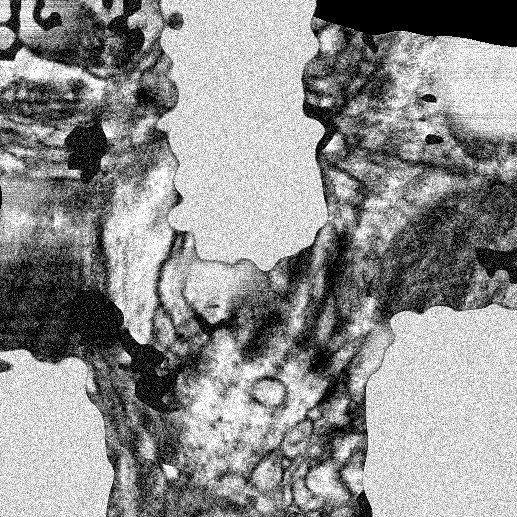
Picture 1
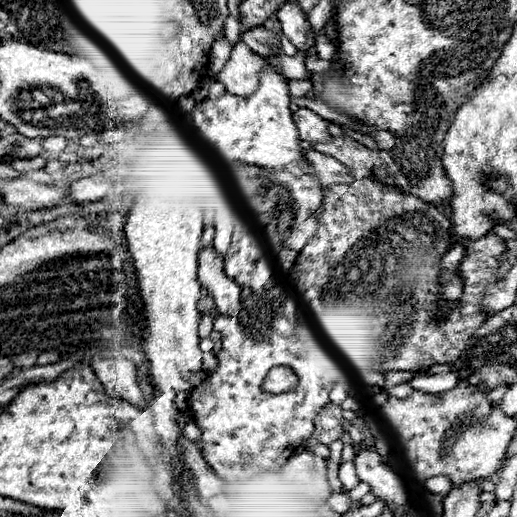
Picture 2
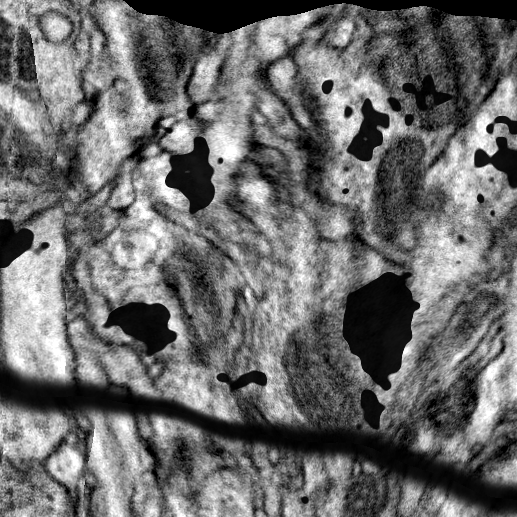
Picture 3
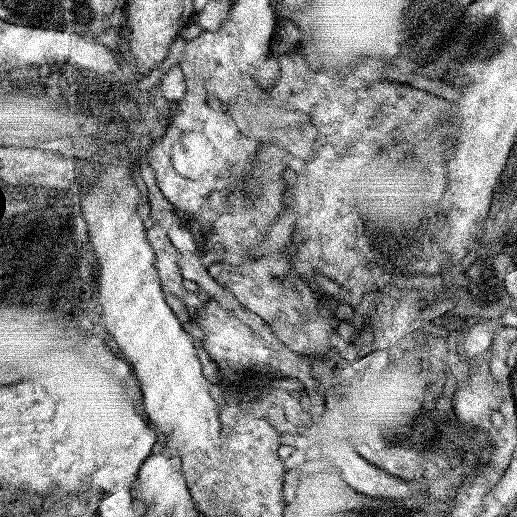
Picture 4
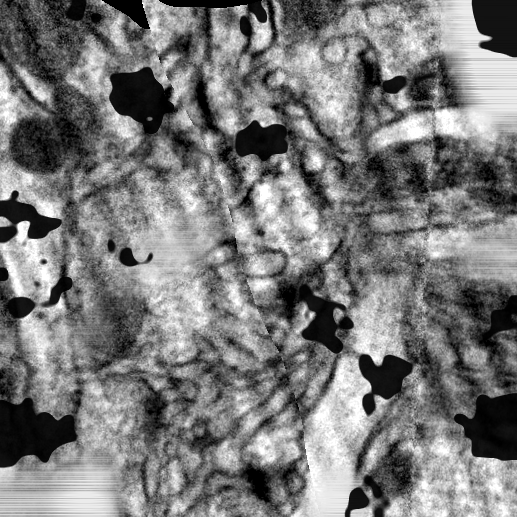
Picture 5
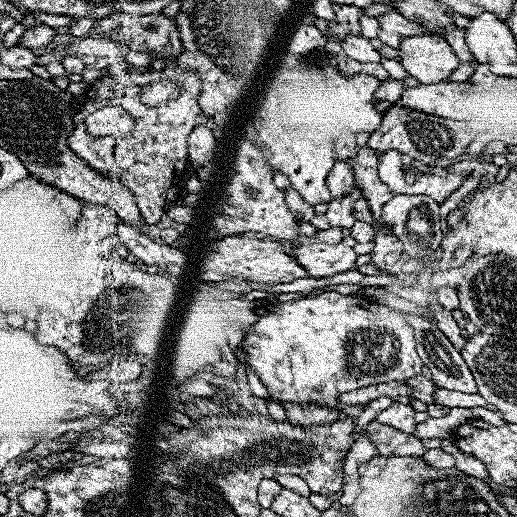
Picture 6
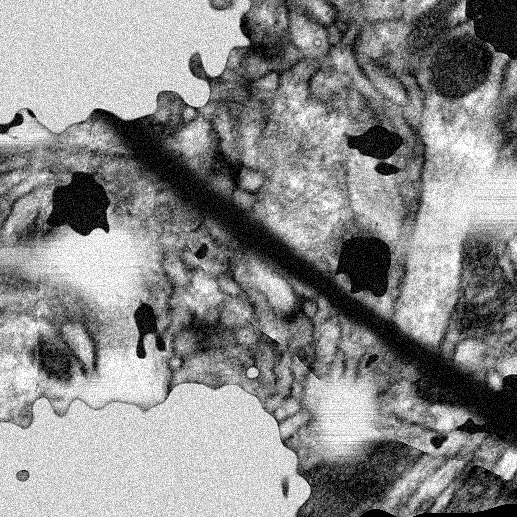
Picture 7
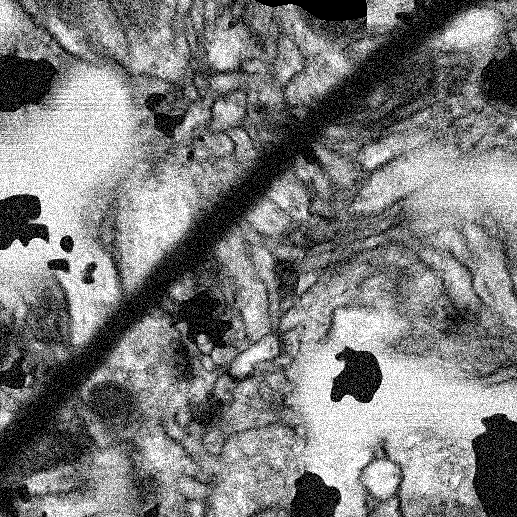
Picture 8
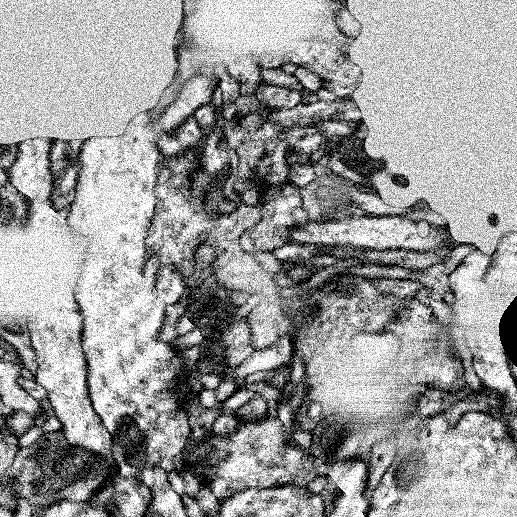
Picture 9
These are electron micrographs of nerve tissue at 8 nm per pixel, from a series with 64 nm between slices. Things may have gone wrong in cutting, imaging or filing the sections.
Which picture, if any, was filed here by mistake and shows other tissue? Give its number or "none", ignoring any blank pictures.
6

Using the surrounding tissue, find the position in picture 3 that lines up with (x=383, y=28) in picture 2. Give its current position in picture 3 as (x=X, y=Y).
(x=355, y=102)

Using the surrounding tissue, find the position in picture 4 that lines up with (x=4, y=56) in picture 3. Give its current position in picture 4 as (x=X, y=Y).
(x=59, y=10)

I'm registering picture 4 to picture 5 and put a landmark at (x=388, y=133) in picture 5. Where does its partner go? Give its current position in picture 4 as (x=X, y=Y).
(x=109, y=58)

